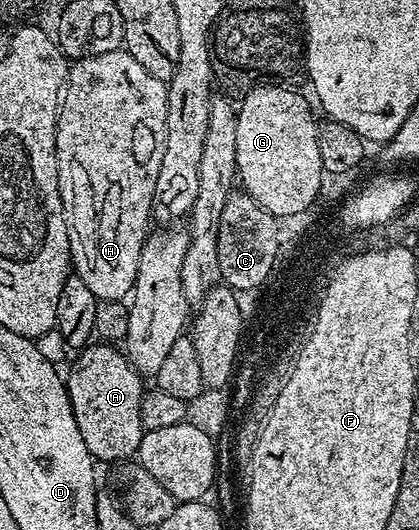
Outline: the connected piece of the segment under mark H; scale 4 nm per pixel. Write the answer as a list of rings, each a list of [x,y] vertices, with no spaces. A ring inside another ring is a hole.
[[[125,50],[110,52],[101,58],[94,58],[84,62],[78,61],[75,65],[70,66],[70,74],[66,77],[66,84],[58,110],[58,125],[56,126],[58,185],[60,186],[60,198],[66,215],[66,225],[70,227],[70,258],[73,271],[82,279],[84,286],[88,286],[88,290],[92,290],[92,294],[99,302],[122,299],[125,301],[134,290],[142,247],[146,244],[146,237],[152,228],[156,178],[160,174],[160,162],[164,162],[167,87],[167,81],[154,78],[152,74],[148,74],[148,71],[144,70],[144,67],[140,66],[140,63],[132,58],[132,54]]]

